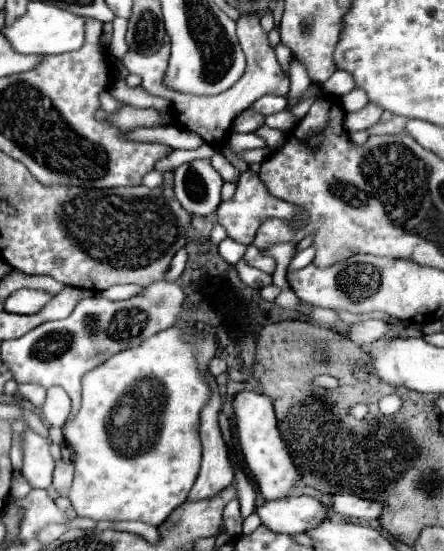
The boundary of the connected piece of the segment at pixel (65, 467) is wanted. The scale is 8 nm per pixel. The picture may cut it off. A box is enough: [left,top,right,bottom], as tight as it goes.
[53,462,73,496]

